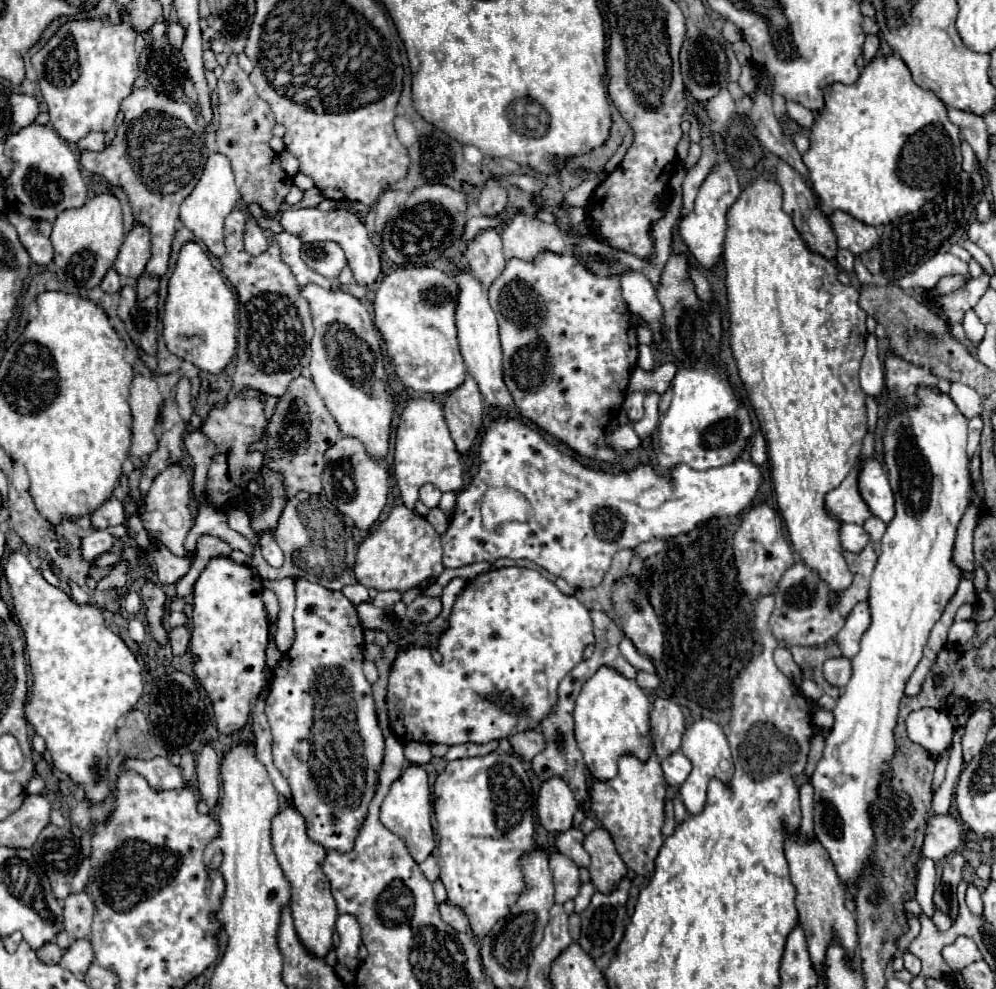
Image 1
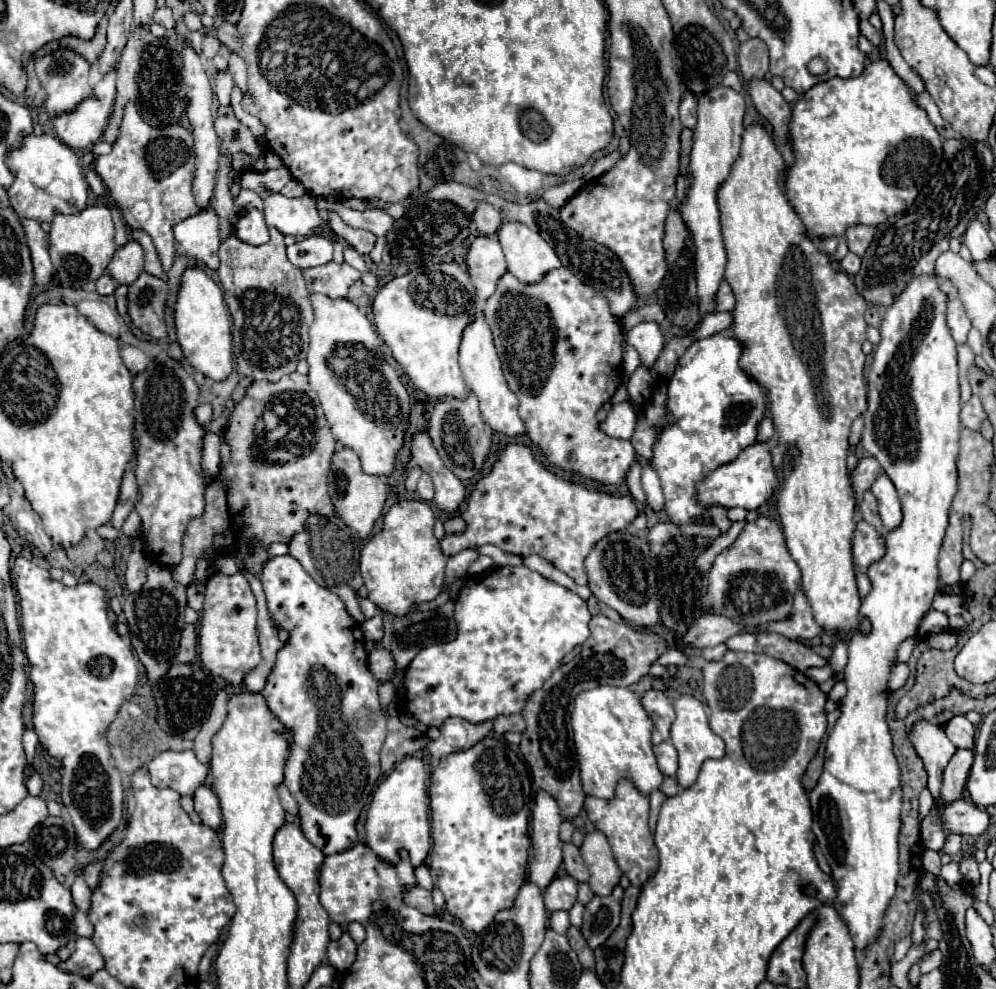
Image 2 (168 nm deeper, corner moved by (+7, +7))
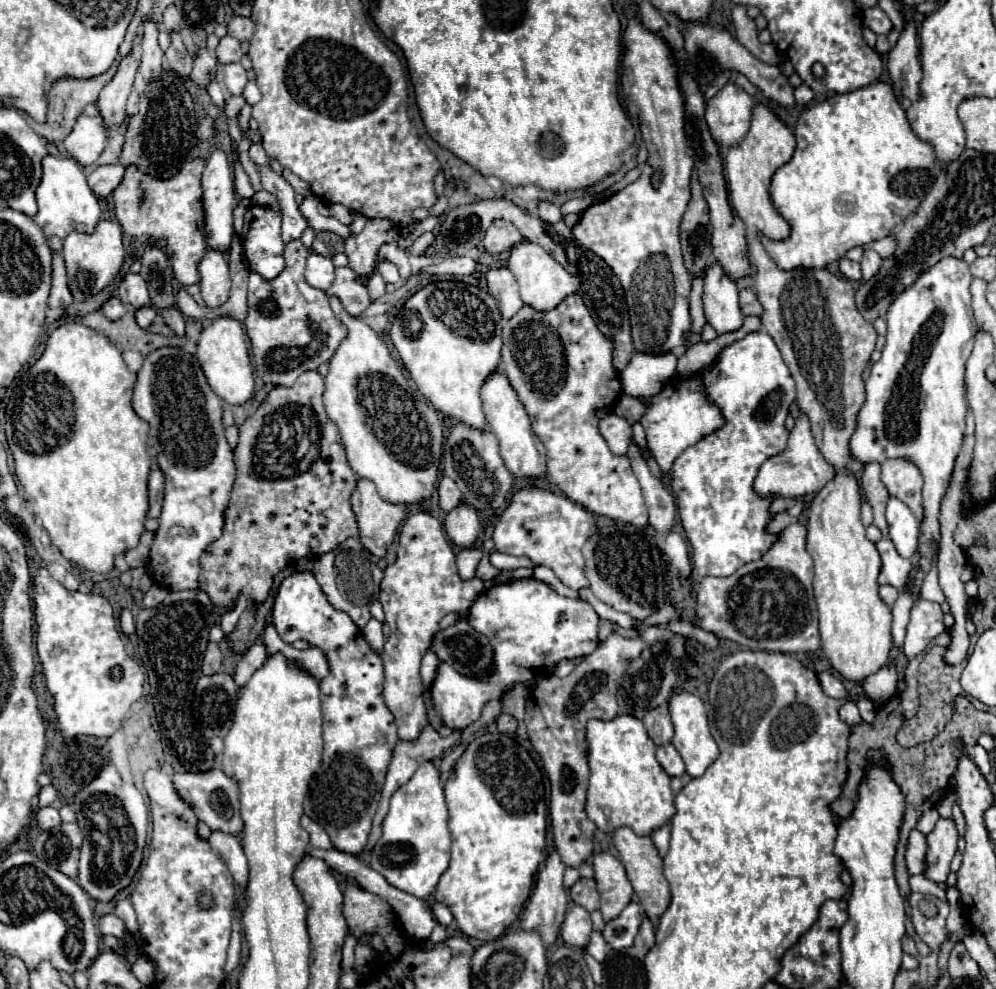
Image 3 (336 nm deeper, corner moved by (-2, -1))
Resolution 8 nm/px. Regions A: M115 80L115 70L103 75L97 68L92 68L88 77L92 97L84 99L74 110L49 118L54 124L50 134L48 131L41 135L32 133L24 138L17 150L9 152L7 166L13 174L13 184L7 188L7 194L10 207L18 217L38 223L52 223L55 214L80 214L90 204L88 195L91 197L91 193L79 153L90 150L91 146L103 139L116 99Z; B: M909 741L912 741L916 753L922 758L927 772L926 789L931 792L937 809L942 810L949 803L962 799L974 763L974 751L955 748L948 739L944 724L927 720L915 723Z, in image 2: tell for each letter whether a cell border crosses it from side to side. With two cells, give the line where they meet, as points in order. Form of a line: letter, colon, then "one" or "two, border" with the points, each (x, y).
A: two, border (51, 131), (65, 143), (78, 153)
B: two, border (957, 749), (944, 767), (937, 802)

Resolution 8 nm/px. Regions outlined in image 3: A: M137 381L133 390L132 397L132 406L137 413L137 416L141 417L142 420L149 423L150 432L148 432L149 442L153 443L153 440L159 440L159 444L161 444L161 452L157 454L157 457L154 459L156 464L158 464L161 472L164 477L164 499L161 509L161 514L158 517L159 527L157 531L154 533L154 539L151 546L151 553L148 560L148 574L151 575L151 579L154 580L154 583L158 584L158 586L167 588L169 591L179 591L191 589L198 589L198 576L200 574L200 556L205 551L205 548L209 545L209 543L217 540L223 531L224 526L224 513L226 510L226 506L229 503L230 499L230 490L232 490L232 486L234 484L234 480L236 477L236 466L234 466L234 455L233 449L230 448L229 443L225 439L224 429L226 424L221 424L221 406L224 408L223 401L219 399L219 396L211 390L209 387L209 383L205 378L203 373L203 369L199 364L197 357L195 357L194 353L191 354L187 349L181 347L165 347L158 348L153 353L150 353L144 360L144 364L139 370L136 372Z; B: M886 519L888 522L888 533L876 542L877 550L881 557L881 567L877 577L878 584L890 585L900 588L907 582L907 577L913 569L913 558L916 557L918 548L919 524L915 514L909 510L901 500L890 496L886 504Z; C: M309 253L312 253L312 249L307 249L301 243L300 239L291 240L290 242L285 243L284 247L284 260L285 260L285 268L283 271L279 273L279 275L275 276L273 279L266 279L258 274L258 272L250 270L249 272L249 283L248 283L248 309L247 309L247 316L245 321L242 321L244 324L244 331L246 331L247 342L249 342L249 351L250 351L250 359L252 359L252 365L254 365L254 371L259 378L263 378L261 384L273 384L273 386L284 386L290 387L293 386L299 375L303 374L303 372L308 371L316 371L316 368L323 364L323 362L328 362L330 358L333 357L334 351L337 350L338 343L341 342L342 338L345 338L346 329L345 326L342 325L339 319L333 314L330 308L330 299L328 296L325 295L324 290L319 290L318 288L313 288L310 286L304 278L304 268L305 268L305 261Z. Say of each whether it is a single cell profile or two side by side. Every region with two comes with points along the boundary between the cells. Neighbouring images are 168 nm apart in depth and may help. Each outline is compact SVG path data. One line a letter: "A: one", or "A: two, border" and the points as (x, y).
A: one
B: two, border (887, 535), (894, 547), (903, 556), (912, 559)
C: one

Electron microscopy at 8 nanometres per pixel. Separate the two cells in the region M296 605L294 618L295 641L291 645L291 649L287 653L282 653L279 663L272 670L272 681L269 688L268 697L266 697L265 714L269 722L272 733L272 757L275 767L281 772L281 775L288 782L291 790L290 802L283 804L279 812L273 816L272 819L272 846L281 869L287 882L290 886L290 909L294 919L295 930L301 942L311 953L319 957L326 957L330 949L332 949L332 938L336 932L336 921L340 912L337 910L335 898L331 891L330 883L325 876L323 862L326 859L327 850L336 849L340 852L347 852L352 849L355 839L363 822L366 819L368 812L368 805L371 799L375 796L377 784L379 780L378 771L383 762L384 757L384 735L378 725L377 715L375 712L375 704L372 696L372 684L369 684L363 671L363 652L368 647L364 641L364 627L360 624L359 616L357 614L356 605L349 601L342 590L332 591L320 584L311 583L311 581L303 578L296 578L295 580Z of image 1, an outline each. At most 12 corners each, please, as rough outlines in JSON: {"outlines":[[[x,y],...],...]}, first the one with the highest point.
{"outlines":[[[295,580],[265,714],[307,835],[347,852],[384,757],[364,627]],[[287,802],[272,819],[272,846],[290,886],[295,930],[326,957],[337,910],[323,862]]]}

